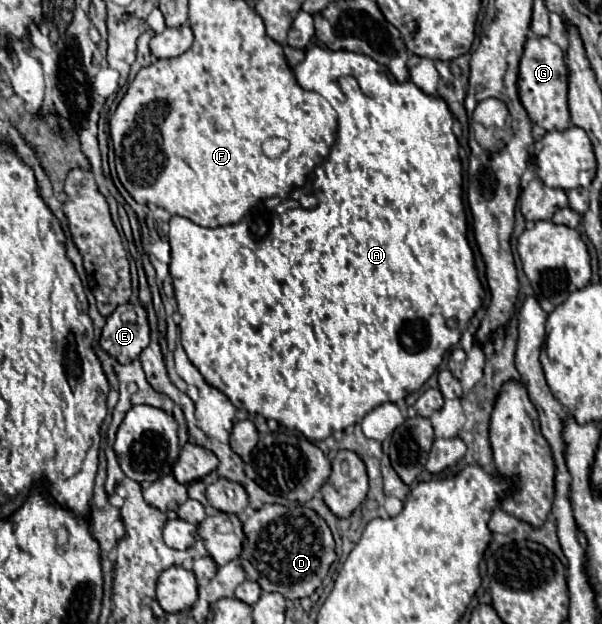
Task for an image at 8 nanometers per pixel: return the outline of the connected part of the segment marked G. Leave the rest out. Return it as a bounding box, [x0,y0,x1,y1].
[518,35,570,131]

